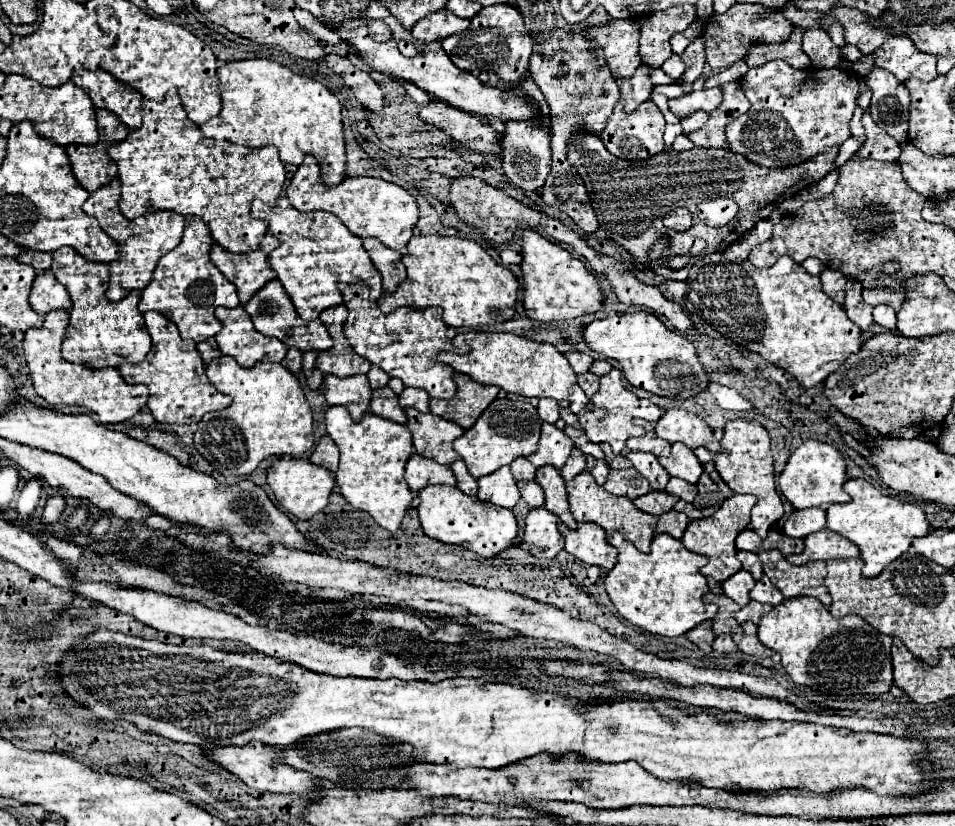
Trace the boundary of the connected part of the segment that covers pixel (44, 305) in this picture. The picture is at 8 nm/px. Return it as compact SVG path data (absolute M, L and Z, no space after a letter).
M51 270L37 274L33 288L31 288L29 304L39 314L47 314L47 312L57 310L57 308L63 308L63 310L71 308L69 292L63 288L63 284L57 282L57 278L53 276Z

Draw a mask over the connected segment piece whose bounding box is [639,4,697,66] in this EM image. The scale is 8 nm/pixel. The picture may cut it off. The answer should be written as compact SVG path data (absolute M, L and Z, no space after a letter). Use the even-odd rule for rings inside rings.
M695 6L669 8L665 12L651 12L641 26L639 56L645 66L661 66L671 56L671 36L683 32L697 20Z

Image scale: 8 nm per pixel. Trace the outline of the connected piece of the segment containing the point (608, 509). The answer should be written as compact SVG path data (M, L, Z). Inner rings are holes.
M583 470L571 482L567 482L567 496L569 496L571 514L577 522L595 522L607 532L607 536L611 532L621 532L625 536L625 540L633 542L639 552L649 552L649 544L653 540L653 528L657 524L657 518L653 514L641 512L627 498L619 498L619 496L605 492L587 470Z

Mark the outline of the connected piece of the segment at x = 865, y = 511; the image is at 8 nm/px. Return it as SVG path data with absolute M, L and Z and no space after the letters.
M851 478L843 484L845 490L853 492L851 502L847 504L831 504L827 508L827 528L849 538L859 550L865 562L863 576L877 576L881 570L899 558L911 546L911 540L917 536L925 536L929 532L929 522L925 512L909 502L901 502L893 496L881 494L873 484L863 478Z

